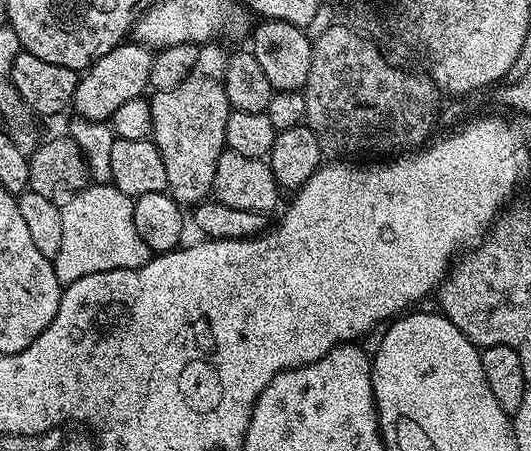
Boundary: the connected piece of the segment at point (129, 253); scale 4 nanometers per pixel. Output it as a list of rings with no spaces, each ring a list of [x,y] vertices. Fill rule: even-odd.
[[[113,183],[87,184],[67,201],[70,202],[61,206],[60,251],[52,259],[63,286],[76,283],[76,279],[84,279],[84,275],[117,269],[139,269],[150,260],[150,248],[144,239],[140,239],[136,223],[132,223],[134,202]]]

